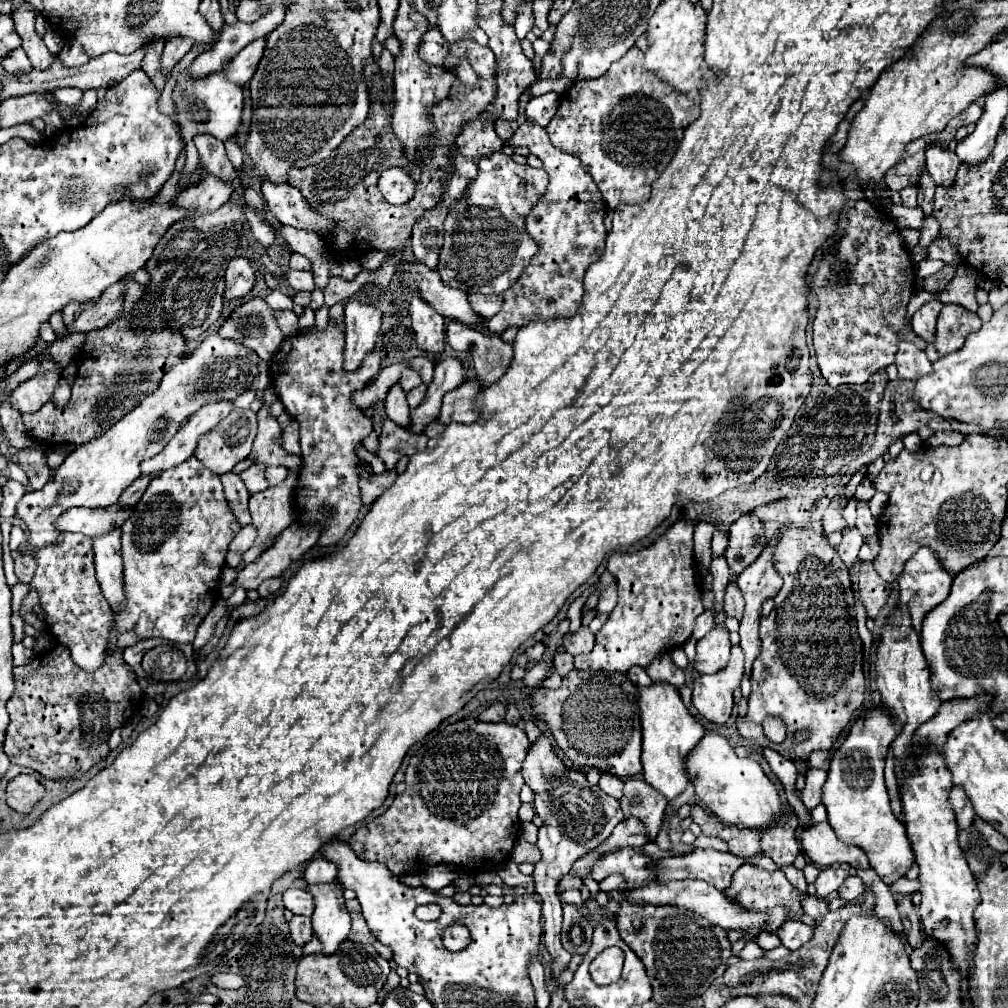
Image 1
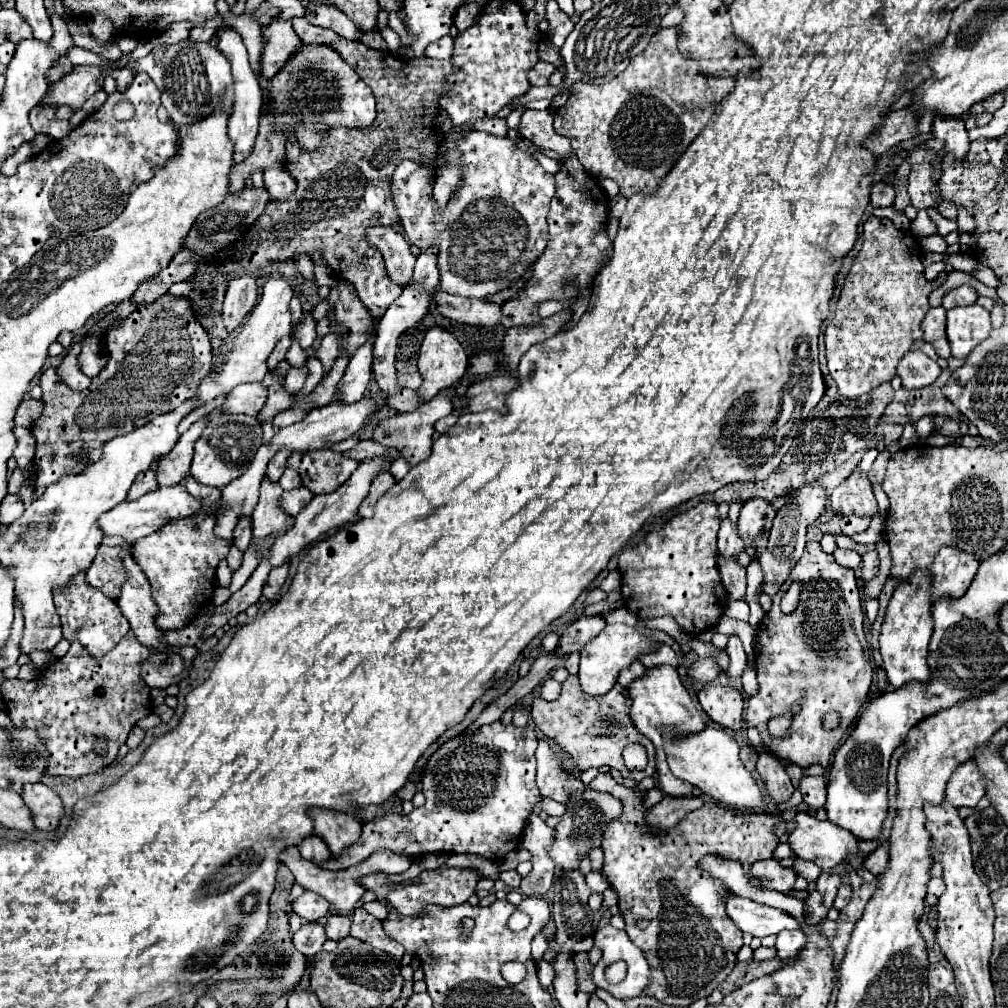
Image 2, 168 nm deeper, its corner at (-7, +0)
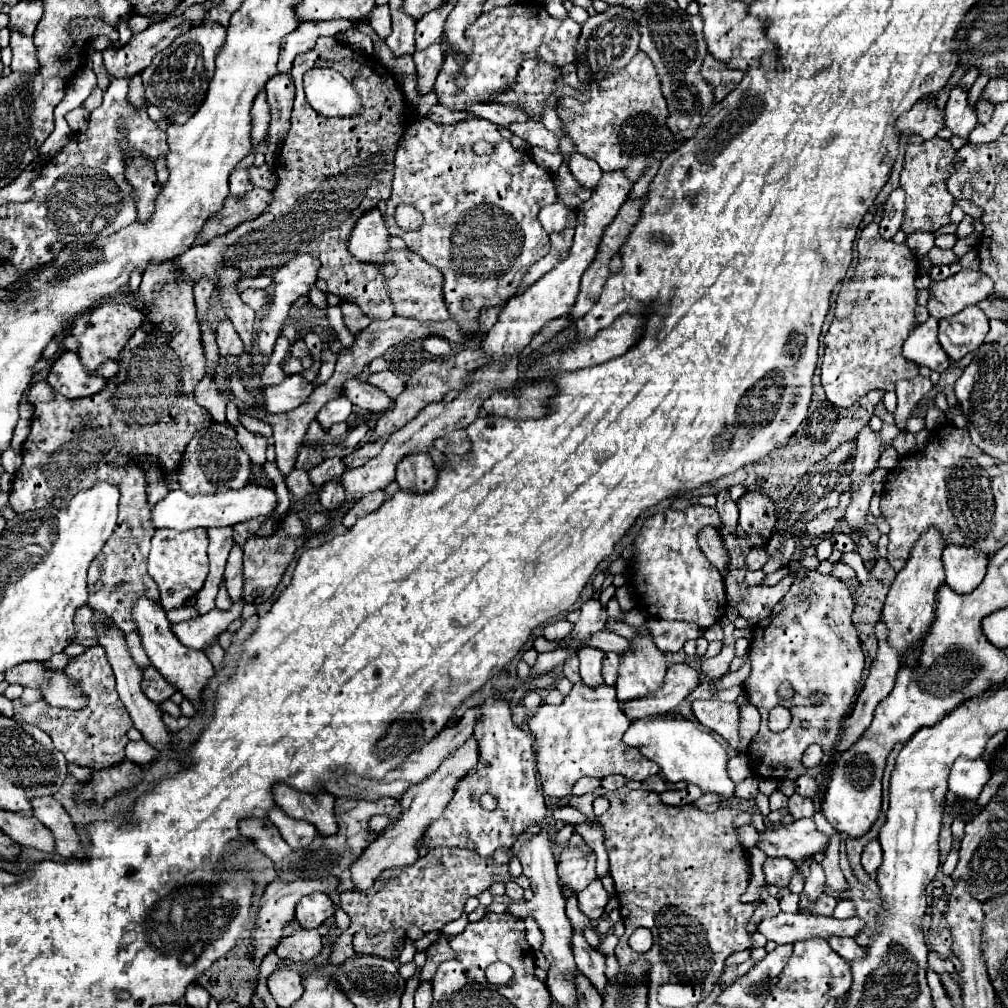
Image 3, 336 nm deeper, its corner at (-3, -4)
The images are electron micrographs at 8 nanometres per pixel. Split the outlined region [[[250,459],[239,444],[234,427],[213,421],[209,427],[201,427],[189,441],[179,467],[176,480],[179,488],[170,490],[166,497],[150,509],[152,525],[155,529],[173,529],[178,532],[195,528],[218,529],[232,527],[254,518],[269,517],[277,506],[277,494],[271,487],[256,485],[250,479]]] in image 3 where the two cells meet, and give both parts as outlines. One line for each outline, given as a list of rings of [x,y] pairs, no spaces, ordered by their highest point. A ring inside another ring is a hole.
[[[213,421],[209,427],[201,427],[189,441],[179,467],[176,480],[179,488],[190,496],[217,494],[239,490],[251,482],[250,459],[239,444],[234,427]]]
[[[251,481],[243,489],[217,494],[190,496],[180,488],[170,490],[164,499],[150,509],[150,512],[155,529],[173,529],[183,532],[195,528],[232,527],[254,518],[267,518],[274,513],[277,504],[277,494],[273,488],[256,485],[255,481]]]

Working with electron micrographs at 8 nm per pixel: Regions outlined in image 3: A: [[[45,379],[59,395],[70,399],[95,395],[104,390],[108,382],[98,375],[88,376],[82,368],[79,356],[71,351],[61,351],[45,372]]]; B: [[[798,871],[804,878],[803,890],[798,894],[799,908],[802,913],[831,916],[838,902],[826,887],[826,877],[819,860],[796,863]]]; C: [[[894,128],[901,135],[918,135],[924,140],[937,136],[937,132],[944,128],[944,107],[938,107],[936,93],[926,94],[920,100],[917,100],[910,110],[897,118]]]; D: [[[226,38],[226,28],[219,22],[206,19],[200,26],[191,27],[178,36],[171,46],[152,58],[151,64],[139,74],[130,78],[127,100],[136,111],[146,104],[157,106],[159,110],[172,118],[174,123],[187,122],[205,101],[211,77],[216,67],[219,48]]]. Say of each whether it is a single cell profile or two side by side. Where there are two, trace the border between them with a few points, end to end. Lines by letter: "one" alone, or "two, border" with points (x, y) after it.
A: one
B: two, border (827, 892), (821, 893), (814, 900), (809, 907), (811, 913)
C: one
D: two, border (139, 74), (143, 93), (148, 103)

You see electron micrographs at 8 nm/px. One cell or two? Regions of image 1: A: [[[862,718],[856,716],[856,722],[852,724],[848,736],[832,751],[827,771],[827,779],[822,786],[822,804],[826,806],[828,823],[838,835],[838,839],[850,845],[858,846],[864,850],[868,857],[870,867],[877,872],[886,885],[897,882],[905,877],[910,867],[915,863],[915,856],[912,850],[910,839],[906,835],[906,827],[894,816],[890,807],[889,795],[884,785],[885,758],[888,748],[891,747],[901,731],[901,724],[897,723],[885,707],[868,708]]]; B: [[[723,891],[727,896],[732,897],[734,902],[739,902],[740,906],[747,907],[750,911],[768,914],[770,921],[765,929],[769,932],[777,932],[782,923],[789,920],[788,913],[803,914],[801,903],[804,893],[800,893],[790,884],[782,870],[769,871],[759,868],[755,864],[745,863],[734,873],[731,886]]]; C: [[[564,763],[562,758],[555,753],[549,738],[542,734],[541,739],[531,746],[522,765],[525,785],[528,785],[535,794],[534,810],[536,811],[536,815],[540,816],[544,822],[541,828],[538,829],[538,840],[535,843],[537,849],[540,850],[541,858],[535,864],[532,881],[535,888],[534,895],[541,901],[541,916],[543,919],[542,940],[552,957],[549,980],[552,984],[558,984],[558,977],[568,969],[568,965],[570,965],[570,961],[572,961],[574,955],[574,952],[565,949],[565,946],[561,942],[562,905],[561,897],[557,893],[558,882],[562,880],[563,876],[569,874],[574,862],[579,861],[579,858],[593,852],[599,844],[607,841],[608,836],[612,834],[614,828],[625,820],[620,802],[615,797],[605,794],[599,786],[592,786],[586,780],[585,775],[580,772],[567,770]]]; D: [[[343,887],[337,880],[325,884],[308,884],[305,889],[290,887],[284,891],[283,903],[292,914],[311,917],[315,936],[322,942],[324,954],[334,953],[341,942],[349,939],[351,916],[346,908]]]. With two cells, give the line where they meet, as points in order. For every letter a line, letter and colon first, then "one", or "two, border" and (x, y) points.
A: one
B: one
C: one
D: two, border (305, 888), (314, 902), (311, 916)

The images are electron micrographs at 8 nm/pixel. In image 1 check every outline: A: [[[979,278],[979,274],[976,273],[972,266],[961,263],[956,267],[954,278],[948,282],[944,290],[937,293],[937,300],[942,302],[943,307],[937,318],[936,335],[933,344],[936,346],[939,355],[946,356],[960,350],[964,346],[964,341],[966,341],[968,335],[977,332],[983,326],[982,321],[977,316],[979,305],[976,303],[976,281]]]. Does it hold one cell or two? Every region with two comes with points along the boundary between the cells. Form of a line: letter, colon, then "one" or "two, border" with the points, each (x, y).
A: two, border (943, 305), (946, 303), (957, 303), (976, 313)

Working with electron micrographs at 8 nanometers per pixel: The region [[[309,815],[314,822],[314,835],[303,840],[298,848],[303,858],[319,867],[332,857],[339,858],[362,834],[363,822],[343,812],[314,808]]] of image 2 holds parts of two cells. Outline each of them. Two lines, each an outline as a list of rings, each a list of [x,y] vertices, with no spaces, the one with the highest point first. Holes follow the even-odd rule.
[[[314,808],[309,815],[314,822],[314,835],[327,844],[335,859],[358,841],[362,834],[363,822],[343,812]]]
[[[315,835],[308,836],[298,848],[303,858],[310,860],[310,862],[315,863],[319,867],[322,867],[332,858],[327,844]]]

